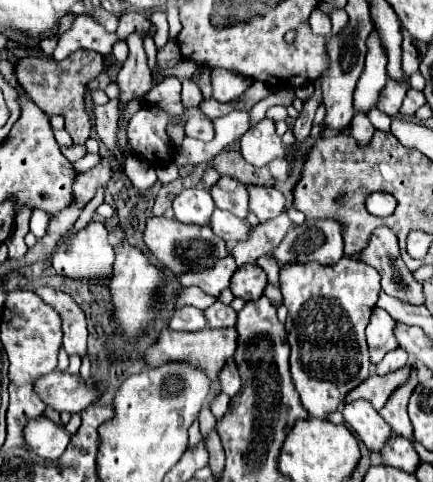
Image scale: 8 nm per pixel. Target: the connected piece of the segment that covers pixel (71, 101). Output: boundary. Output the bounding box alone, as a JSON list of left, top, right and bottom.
[16,49,104,145]

